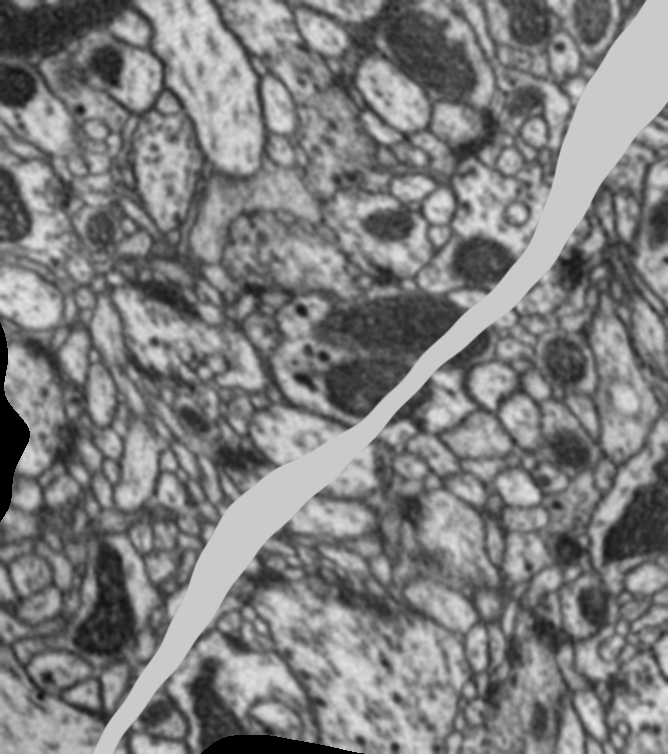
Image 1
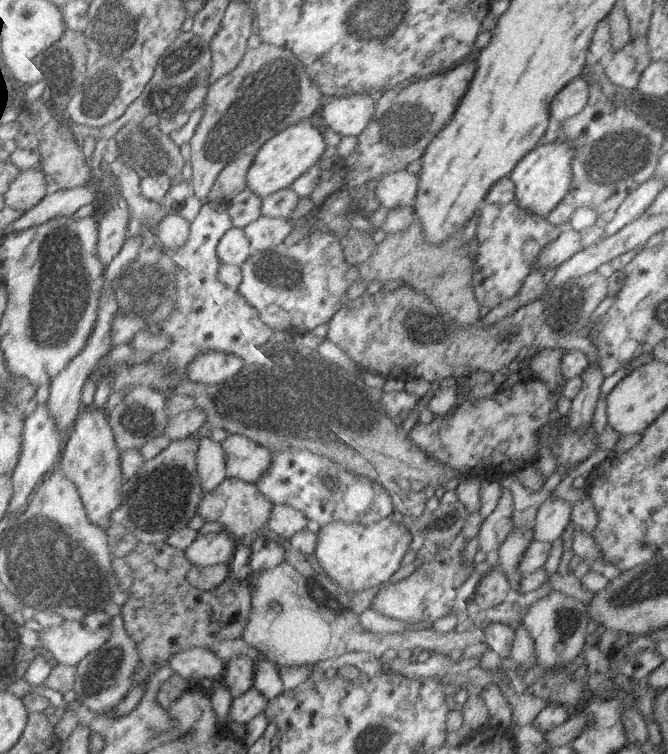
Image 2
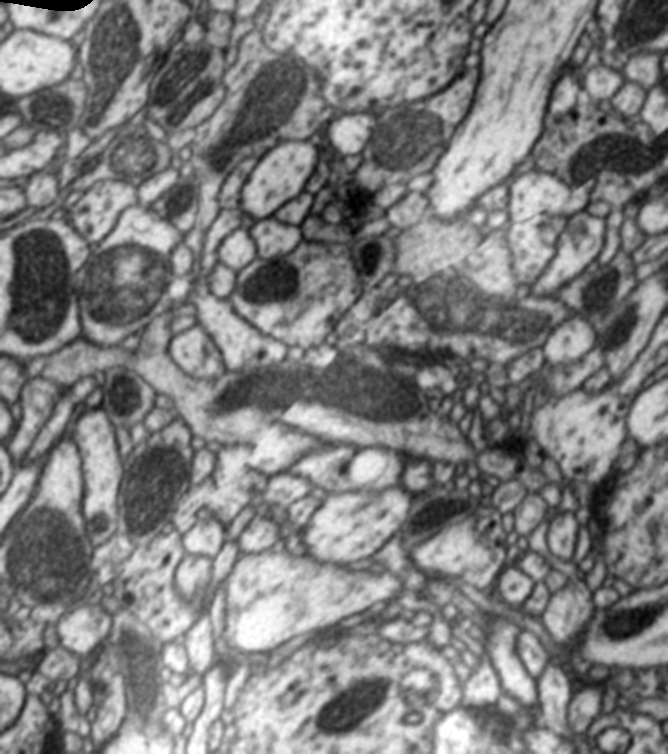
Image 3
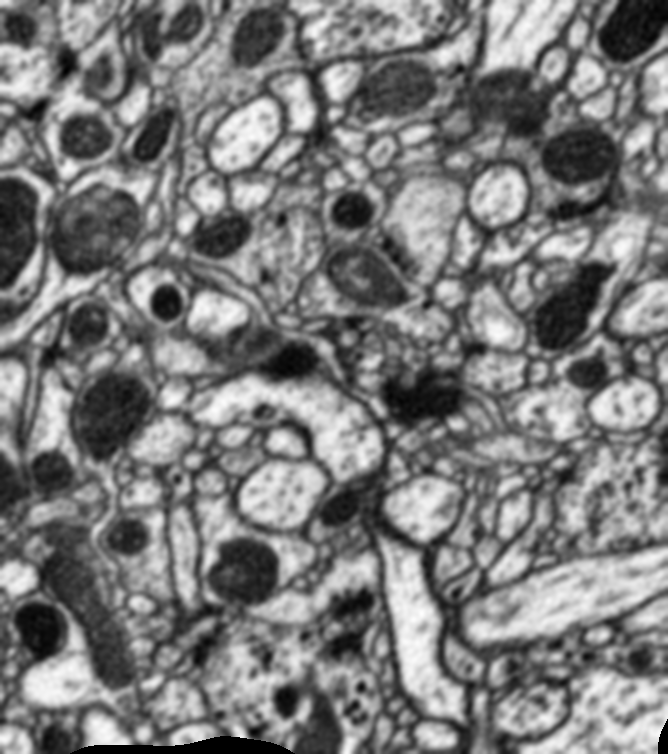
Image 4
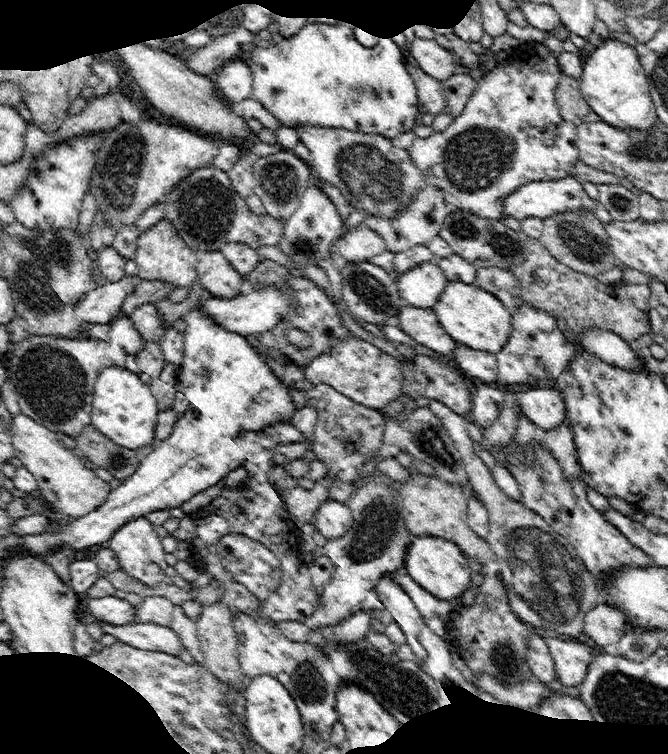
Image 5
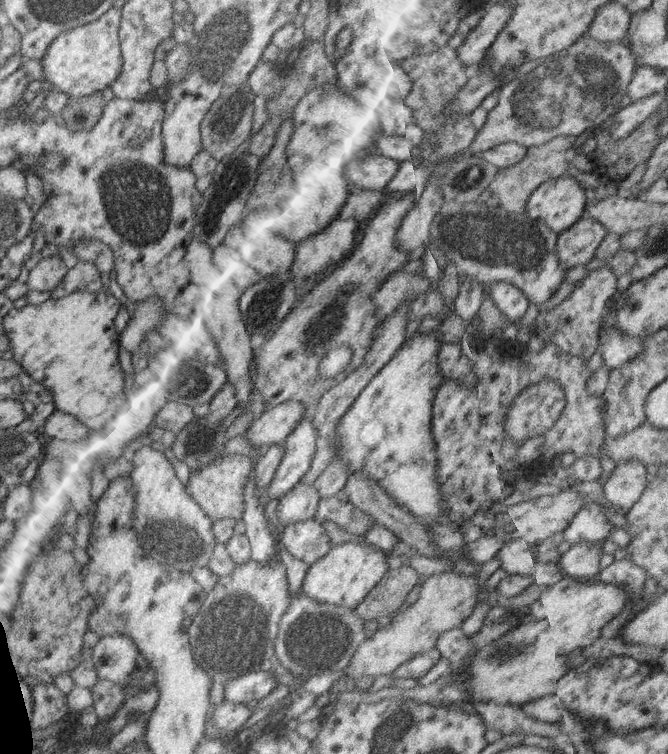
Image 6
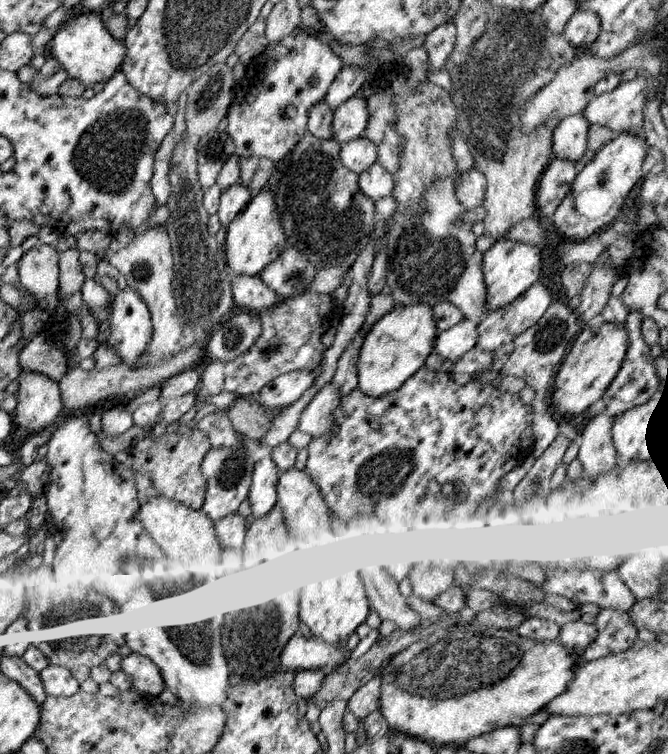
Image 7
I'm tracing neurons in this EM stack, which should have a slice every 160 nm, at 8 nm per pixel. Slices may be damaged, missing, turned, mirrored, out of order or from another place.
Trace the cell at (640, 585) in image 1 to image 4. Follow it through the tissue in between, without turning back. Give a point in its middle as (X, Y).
(17, 577)

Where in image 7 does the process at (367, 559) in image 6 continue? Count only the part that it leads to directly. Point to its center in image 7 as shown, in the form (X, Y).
(335, 606)

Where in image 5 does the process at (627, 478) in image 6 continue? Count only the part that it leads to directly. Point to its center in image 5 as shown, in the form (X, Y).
(150, 636)

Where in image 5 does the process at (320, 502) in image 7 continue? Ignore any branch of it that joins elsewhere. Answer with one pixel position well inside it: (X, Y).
(123, 340)

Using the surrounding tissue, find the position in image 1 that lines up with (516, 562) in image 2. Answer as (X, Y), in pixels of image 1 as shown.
(144, 463)

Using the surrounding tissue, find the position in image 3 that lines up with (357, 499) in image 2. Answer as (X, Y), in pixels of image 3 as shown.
(370, 462)

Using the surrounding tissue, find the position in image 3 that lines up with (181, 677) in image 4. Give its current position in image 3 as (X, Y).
(222, 743)

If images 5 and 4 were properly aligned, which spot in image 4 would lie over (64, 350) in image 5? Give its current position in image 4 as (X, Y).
(205, 554)

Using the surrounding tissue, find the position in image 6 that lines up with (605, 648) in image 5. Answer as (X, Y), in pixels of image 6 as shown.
(634, 37)

